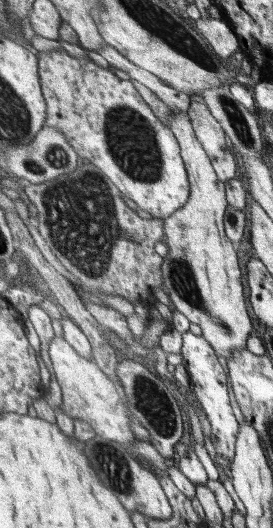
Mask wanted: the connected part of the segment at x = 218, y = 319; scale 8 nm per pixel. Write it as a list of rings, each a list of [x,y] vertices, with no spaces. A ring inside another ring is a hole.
[[[172,108],[169,128],[180,142],[192,191],[183,209],[163,219],[165,243],[169,248],[161,271],[163,289],[175,308],[201,328],[202,335],[213,345],[217,354],[228,362],[234,350],[248,346],[249,337],[257,332],[257,326],[247,310],[237,244],[229,238],[225,228],[230,208],[227,184],[217,176],[212,160],[197,139],[188,114]]]

